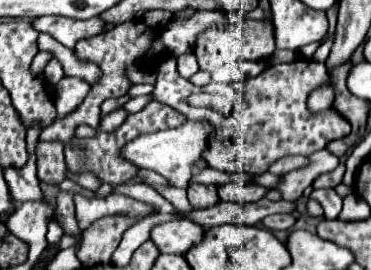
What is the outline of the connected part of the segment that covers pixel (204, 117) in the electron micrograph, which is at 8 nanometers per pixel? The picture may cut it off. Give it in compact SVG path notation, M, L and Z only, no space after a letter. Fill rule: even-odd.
M170 57L164 59L158 67L152 99L174 107L188 121L206 121L214 127L212 141L208 141L208 147L204 151L204 159L212 169L220 169L226 173L246 171L252 175L262 175L274 161L286 155L316 153L324 149L330 141L342 139L350 133L348 121L340 117L334 107L320 113L312 113L306 107L308 95L316 89L316 85L328 85L328 69L324 63L306 57L298 57L292 63L270 65L264 73L254 79L246 79L244 83L220 85L212 81L206 87L196 87L188 79L180 77L176 71L176 59ZM192 93L232 93L236 99L236 113L230 117L222 117L212 109L184 105L184 97Z

